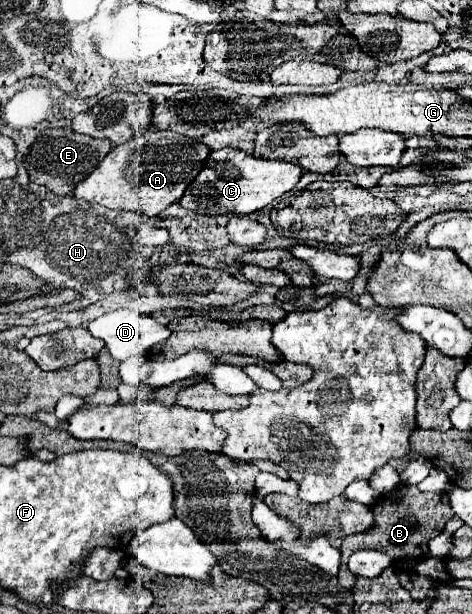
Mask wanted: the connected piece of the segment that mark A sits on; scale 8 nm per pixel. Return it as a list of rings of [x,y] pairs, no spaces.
[[[149,129],[143,135],[135,135],[127,143],[113,147],[95,171],[75,185],[73,197],[117,211],[137,211],[147,217],[157,217],[163,209],[183,197],[187,185],[203,169],[203,161],[207,161],[209,153],[211,149],[197,139],[177,135],[175,131]]]

